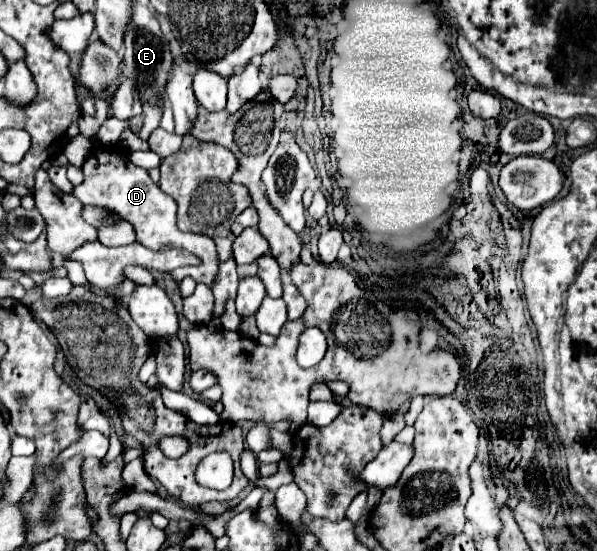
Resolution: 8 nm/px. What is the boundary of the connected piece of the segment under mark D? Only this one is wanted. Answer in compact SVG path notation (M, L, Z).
M99 146L93 150L93 158L87 158L83 164L83 182L75 186L73 194L85 202L85 204L97 204L97 206L109 206L111 210L117 210L131 226L135 228L137 242L151 250L165 250L165 248L185 248L191 254L199 256L204 262L204 269L173 270L171 276L175 280L183 280L185 276L191 276L195 282L203 282L207 286L213 284L213 278L217 274L217 252L215 242L209 236L201 234L185 234L179 232L175 226L175 212L177 204L171 196L167 196L147 174L145 168L135 166L127 160L127 152L123 148L107 148Z

